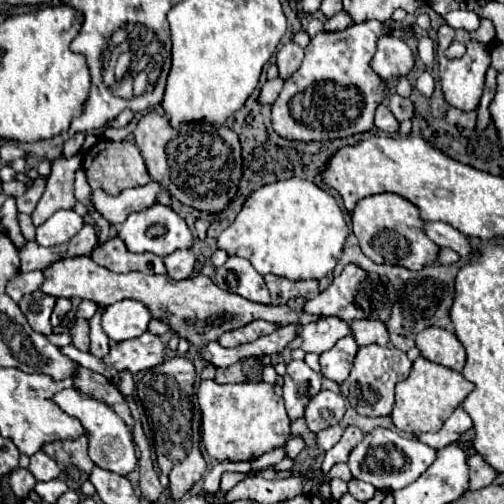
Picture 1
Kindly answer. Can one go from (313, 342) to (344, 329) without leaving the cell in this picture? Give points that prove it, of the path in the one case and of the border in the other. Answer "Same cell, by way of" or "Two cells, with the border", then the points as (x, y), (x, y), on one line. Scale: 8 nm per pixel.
Same cell, by way of (328, 340)

